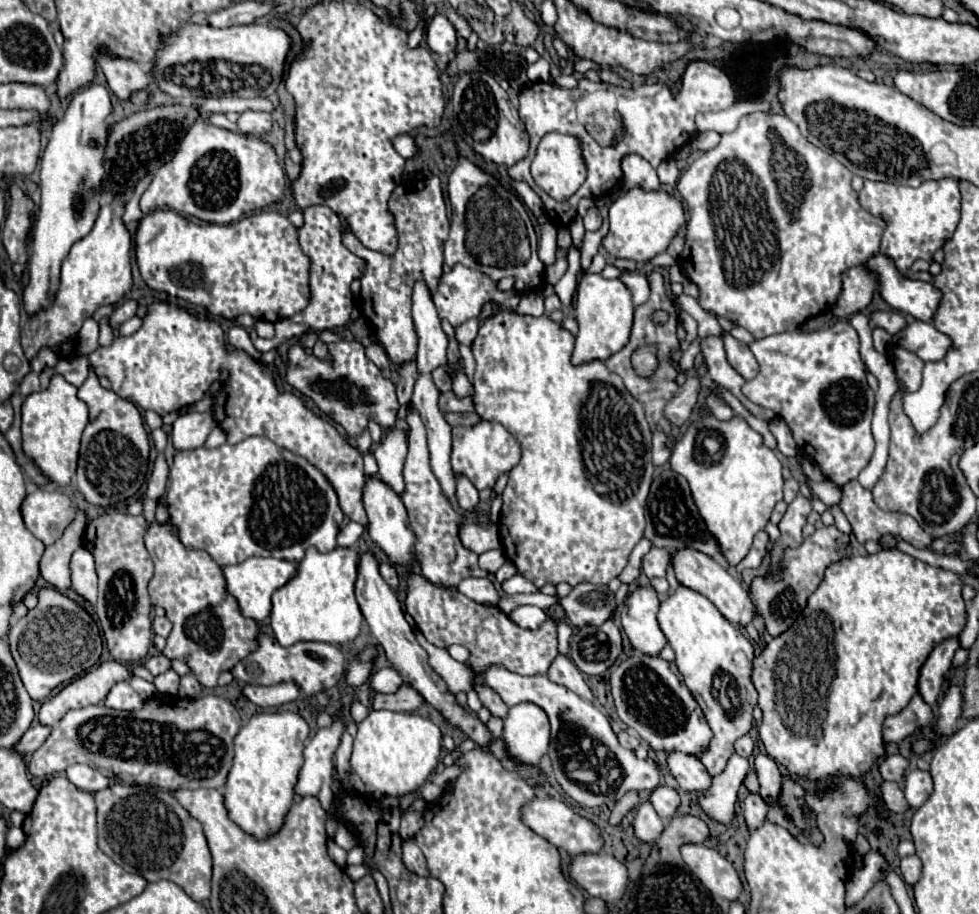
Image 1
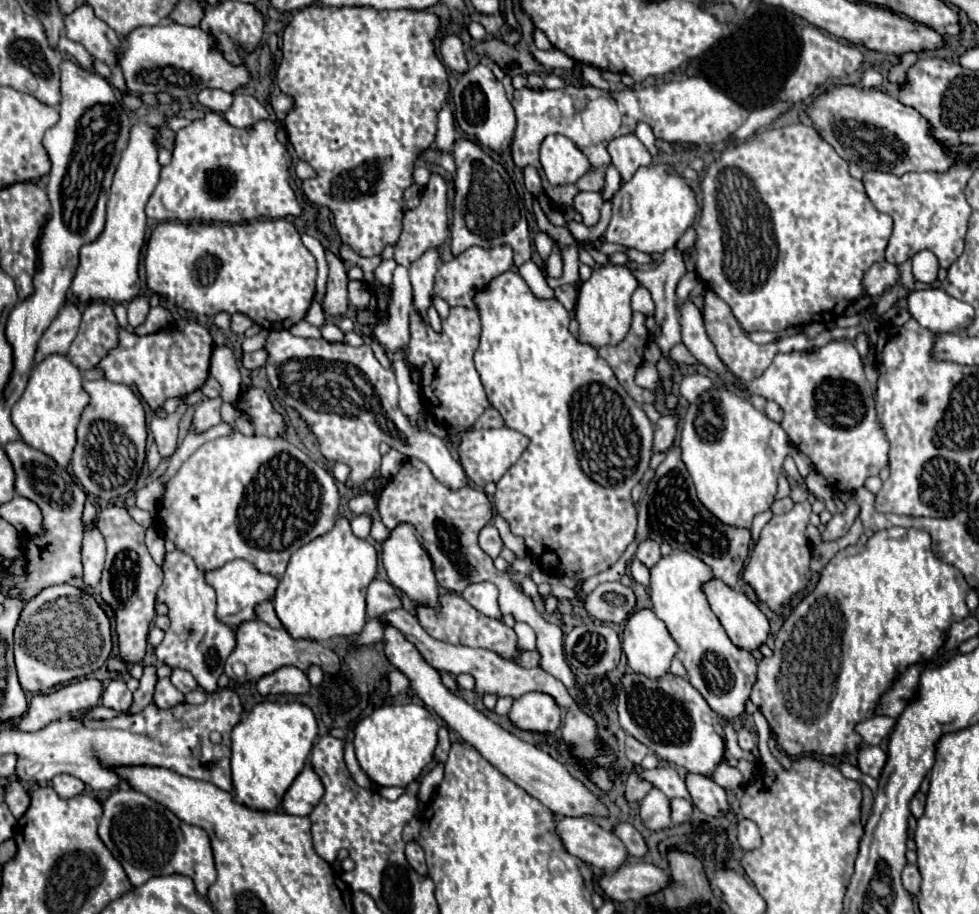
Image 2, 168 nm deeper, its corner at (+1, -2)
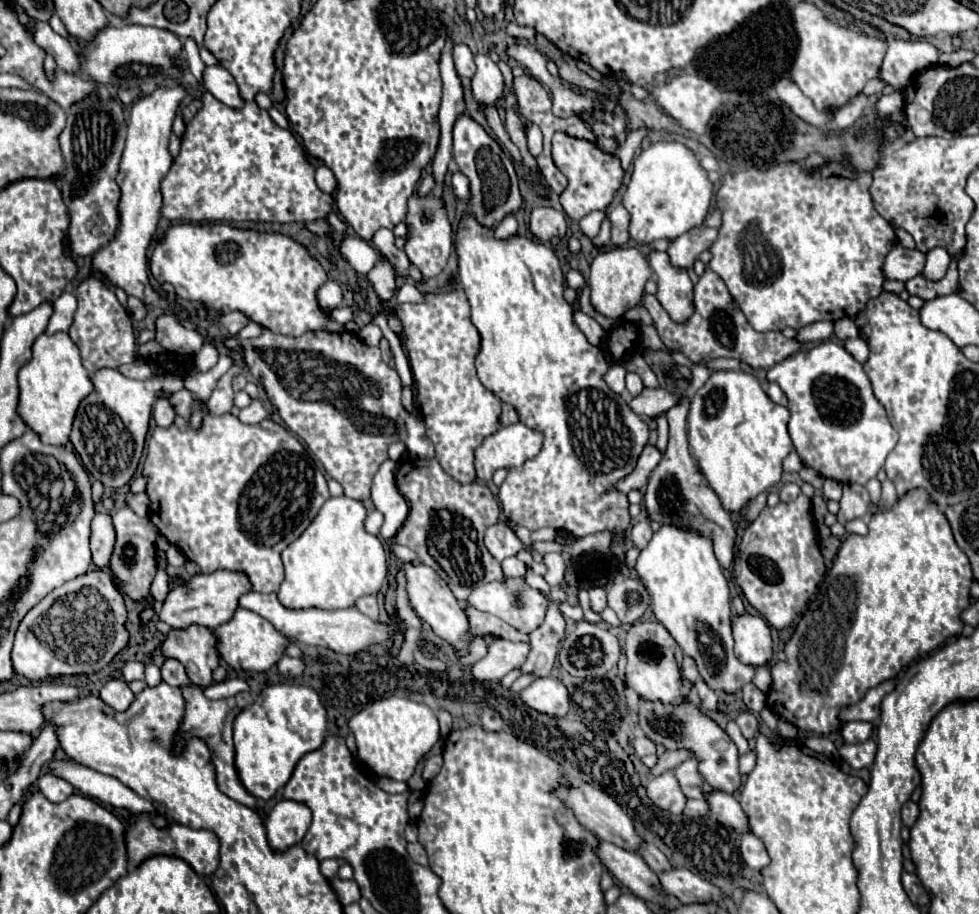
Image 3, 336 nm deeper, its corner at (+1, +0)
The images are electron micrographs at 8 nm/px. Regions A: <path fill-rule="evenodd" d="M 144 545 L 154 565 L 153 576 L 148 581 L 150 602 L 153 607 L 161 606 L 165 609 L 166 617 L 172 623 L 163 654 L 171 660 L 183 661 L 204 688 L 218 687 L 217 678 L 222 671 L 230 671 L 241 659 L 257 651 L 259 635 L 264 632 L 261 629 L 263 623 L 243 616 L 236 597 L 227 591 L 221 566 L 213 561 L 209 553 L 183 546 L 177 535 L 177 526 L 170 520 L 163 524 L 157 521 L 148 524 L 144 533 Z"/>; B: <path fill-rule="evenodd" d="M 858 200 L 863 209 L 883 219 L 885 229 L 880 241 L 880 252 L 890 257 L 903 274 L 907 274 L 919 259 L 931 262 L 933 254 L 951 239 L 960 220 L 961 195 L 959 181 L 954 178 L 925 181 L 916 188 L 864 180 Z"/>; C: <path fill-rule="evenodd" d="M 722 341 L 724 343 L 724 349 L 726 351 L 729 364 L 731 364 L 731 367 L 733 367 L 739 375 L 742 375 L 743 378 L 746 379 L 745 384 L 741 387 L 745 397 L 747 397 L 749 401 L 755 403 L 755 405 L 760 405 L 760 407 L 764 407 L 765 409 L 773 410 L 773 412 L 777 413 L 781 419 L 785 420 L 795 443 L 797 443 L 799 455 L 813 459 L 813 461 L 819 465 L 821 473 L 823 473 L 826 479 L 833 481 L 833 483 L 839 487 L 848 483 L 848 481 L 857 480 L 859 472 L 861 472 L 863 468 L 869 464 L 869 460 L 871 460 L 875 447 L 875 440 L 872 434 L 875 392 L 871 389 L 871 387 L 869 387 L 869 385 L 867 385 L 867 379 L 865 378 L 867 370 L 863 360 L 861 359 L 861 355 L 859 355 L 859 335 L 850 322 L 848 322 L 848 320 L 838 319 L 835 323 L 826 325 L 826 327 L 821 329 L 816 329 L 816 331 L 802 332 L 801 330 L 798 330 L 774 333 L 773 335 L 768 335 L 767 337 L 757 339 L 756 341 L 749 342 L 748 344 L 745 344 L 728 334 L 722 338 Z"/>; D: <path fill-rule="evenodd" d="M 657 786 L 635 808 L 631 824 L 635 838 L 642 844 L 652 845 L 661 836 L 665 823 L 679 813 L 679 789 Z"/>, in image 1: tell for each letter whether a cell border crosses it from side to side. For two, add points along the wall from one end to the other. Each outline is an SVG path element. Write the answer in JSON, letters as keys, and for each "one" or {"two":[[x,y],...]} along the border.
{"A":"one","B":"one","C":{"two":[[748,344],[747,346],[759,368],[754,376],[746,380]]},"D":{"two":[[644,800],[650,804],[656,814],[665,822]]}}

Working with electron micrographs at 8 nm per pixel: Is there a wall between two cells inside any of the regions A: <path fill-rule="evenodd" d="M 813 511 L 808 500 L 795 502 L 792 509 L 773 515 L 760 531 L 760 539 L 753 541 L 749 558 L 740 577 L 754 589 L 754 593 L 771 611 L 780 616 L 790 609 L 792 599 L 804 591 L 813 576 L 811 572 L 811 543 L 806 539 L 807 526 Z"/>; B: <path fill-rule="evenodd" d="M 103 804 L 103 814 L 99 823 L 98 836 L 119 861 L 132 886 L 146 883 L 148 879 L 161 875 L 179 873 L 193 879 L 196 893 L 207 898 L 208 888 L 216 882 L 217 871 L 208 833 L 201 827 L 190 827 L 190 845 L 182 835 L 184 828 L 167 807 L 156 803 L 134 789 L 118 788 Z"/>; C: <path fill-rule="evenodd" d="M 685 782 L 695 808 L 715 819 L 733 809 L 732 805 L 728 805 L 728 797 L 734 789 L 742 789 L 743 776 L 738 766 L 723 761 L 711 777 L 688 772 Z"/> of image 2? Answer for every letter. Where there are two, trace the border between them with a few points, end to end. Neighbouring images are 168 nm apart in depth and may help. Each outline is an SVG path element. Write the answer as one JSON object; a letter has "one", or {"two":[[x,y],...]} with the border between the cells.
{"A":"one","B":"one","C":{"two":[[710,778],[720,785],[729,793]]}}

